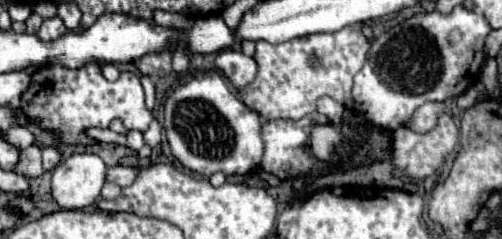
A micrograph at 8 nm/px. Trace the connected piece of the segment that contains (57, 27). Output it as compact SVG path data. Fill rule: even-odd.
M50 17L50 19L44 19L40 31L38 31L38 37L44 39L44 41L50 41L50 39L56 39L60 35L64 35L68 29L64 27L62 19L60 17Z

